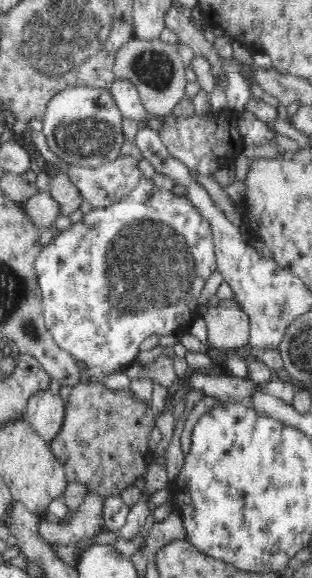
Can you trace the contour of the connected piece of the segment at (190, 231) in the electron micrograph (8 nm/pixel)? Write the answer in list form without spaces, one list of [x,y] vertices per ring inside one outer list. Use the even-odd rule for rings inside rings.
[[[144,176],[132,188],[132,192],[127,193],[118,202],[102,208],[94,207],[83,216],[81,221],[72,223],[64,231],[58,231],[58,234],[47,245],[42,246],[34,262],[34,270],[42,296],[43,318],[47,332],[60,349],[68,351],[74,361],[86,363],[86,367],[82,371],[82,378],[95,383],[101,383],[106,376],[114,375],[116,370],[124,371],[125,368],[134,364],[137,361],[140,345],[153,334],[167,336],[187,331],[197,316],[199,298],[202,295],[206,280],[218,271],[213,232],[206,217],[198,212],[196,205],[186,195],[174,195],[172,191],[165,189],[155,190],[150,179]]]

